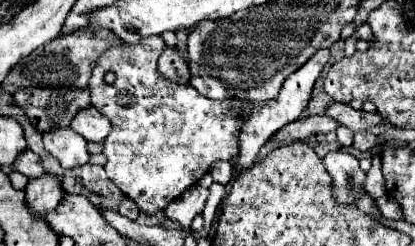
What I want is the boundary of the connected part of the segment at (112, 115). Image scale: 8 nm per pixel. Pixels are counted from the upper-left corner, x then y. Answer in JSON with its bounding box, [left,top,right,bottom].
[89,35,239,213]

